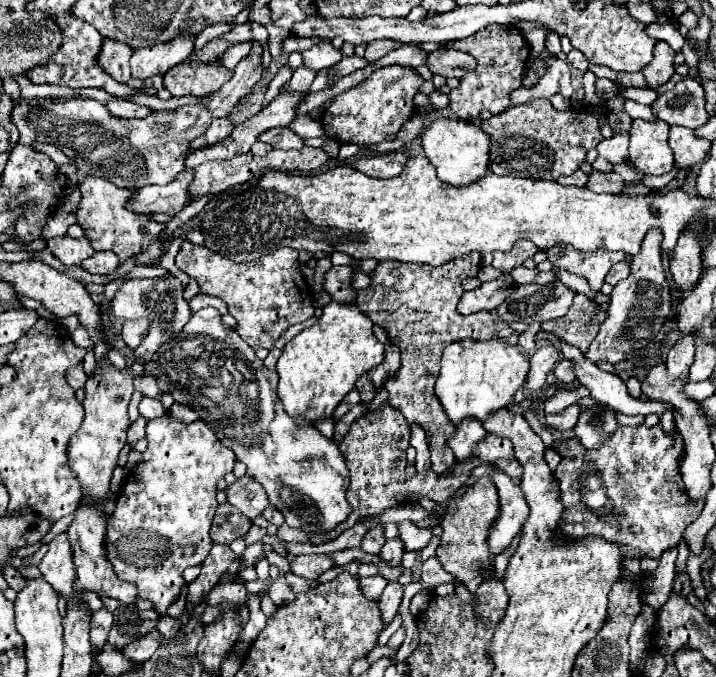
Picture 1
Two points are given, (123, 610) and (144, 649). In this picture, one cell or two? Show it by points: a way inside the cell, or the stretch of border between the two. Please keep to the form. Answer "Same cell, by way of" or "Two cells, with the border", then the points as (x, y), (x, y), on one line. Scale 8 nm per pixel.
Two cells, with the border (120, 650), (124, 645), (140, 640), (140, 637), (157, 629)

